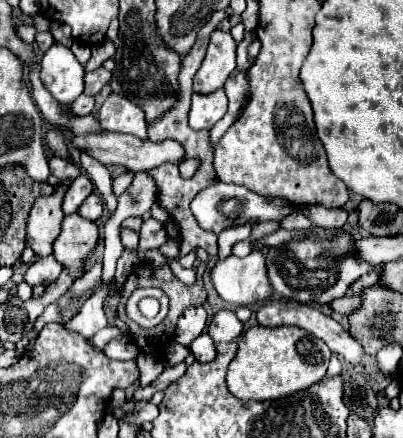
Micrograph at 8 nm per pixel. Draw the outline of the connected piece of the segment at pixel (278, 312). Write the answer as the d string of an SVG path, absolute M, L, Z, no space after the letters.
M271 300L271 302L265 302L265 304L257 310L257 320L259 320L261 326L269 326L269 328L275 328L275 326L281 326L281 324L283 324L283 326L299 326L299 328L311 332L313 336L321 338L333 352L341 354L347 362L351 362L351 364L361 362L361 356L363 356L361 344L357 344L357 342L351 338L351 334L341 328L341 324L337 324L327 312L319 310L317 306L293 304L293 302L275 302L275 300Z

